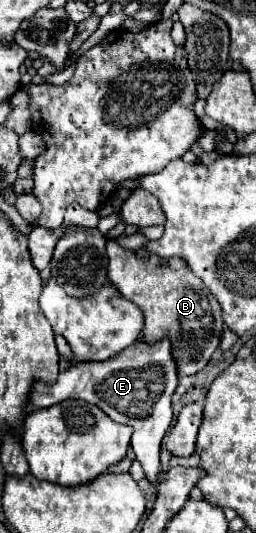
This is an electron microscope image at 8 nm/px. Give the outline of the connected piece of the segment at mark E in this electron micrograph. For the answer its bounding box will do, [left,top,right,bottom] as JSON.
[27,339,177,481]

